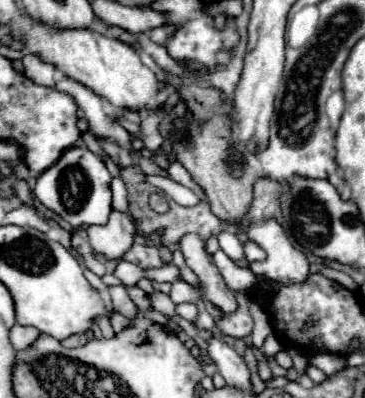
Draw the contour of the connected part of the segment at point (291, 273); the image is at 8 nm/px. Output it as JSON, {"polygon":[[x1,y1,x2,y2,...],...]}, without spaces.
{"polygon":[[277,221,251,223,247,237,267,251,267,261,251,263,255,275,265,275,277,283,305,283,309,279,309,261,291,245]]}

